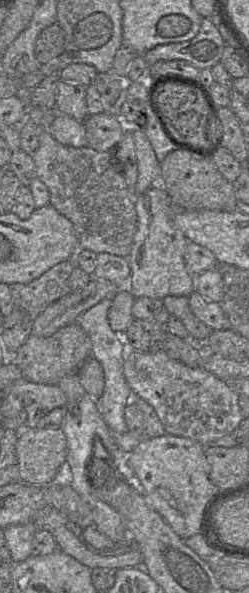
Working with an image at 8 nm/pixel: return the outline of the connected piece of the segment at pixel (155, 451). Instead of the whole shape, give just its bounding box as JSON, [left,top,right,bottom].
[128,433,217,539]

